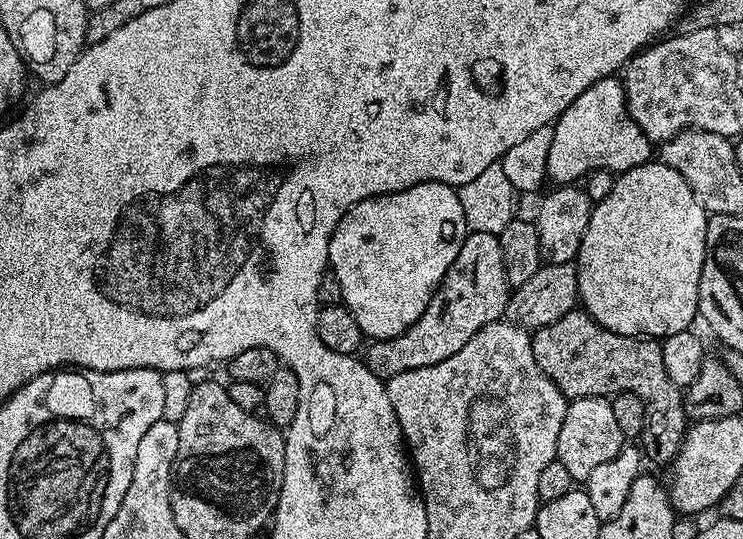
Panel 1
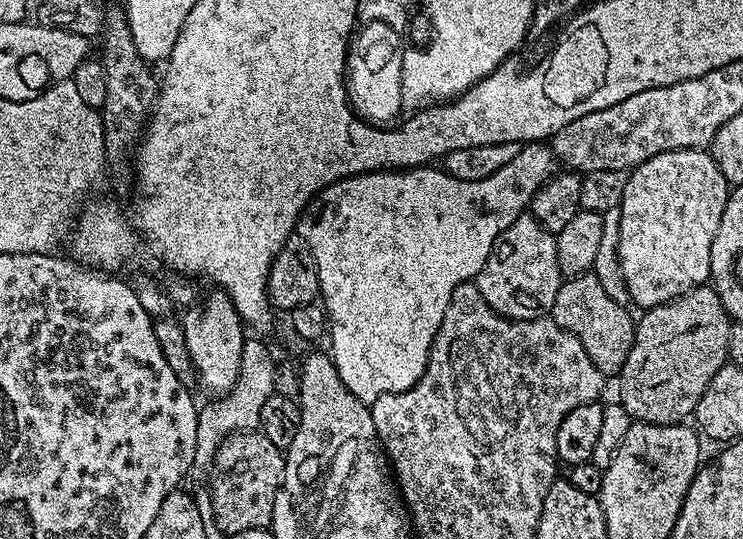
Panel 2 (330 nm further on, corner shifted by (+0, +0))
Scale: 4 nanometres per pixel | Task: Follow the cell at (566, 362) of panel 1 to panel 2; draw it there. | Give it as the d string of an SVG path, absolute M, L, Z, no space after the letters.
M585 274L567 277L561 283L558 298L554 298L550 319L562 326L562 330L574 334L578 342L582 342L586 354L590 354L590 362L594 362L600 372L616 374L634 346L636 320L628 310L625 305L614 302L606 290L602 290L596 276Z

